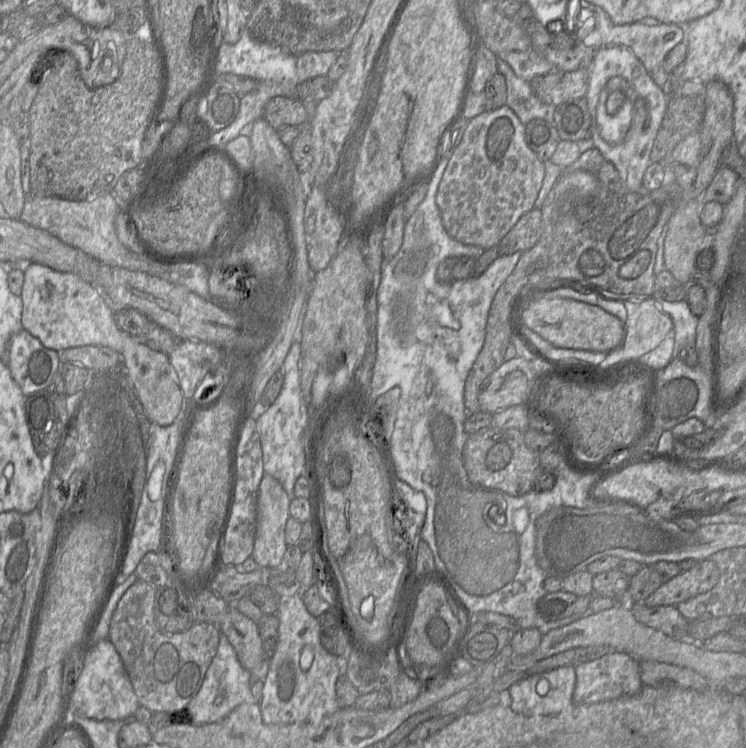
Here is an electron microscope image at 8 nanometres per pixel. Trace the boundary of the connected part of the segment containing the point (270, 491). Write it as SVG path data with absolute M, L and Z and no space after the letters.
M264 474L258 492L256 506L256 534L252 558L259 567L276 568L283 565L283 558L287 549L285 529L290 517L289 506L291 498L282 484L273 476Z

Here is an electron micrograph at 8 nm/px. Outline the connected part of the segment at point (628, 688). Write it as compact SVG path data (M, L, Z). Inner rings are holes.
M611 652L596 660L575 666L576 683L573 701L576 704L594 704L633 696L644 686L640 662L625 652Z

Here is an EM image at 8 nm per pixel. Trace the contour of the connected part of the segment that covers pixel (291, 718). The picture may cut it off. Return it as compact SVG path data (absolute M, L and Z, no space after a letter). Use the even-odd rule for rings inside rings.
M301 594L281 595L276 615L279 619L278 642L269 659L262 697L258 703L263 721L268 725L319 724L325 717L341 709L336 698L336 681L340 676L338 657L322 645L320 620L308 612Z

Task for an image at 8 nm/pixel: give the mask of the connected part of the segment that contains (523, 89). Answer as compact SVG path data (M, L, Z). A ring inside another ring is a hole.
M497 58L497 70L506 80L506 106L512 109L524 125L533 119L553 123L556 106L542 102L534 93L530 82L519 78L501 58Z

